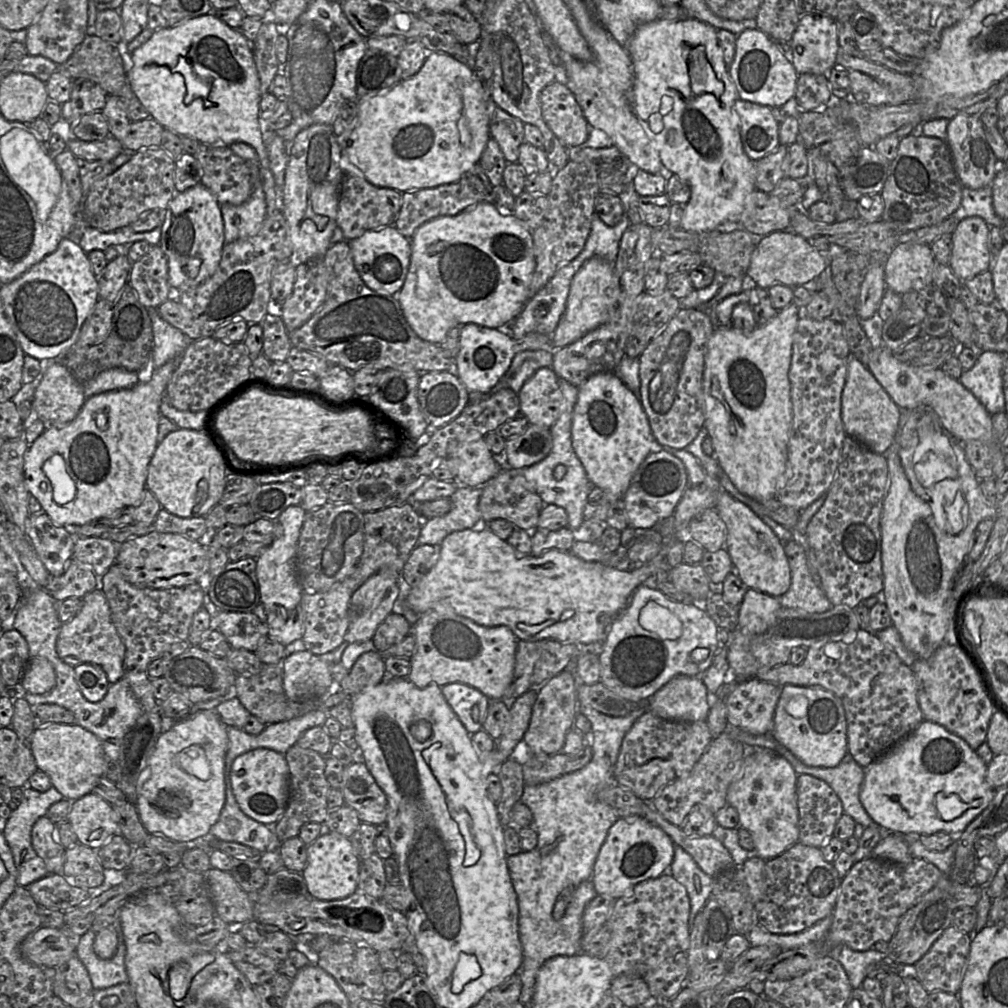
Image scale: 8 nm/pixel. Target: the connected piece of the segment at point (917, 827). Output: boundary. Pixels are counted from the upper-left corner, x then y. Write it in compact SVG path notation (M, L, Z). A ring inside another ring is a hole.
M923 720L907 737L897 742L865 769L860 801L868 815L888 832L905 838L946 832L962 834L989 805L995 790L987 781L987 764L968 743L942 725Z

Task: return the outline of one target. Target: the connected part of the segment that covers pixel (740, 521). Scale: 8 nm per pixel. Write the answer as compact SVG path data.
M723 489L717 492L715 509L727 527L726 550L742 582L748 588L773 597L785 594L791 585L791 570L784 551L784 543L747 505Z

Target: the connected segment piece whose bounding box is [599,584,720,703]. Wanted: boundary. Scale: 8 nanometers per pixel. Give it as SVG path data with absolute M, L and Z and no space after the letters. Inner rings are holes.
M642 584L634 591L625 609L613 620L606 634L599 655L600 682L624 699L645 703L674 677L679 675L700 677L711 666L720 648L717 630L718 626L702 604L674 601L660 590ZM649 601L667 608L679 618L682 623L682 634L678 639L662 639L639 624L640 611Z

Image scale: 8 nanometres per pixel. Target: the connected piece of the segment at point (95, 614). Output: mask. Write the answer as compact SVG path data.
M95 589L82 598L82 608L70 621L62 624L56 641L58 656L75 667L82 663L99 665L106 673L110 684L124 676L123 662L125 645L111 618L111 610L105 594Z

